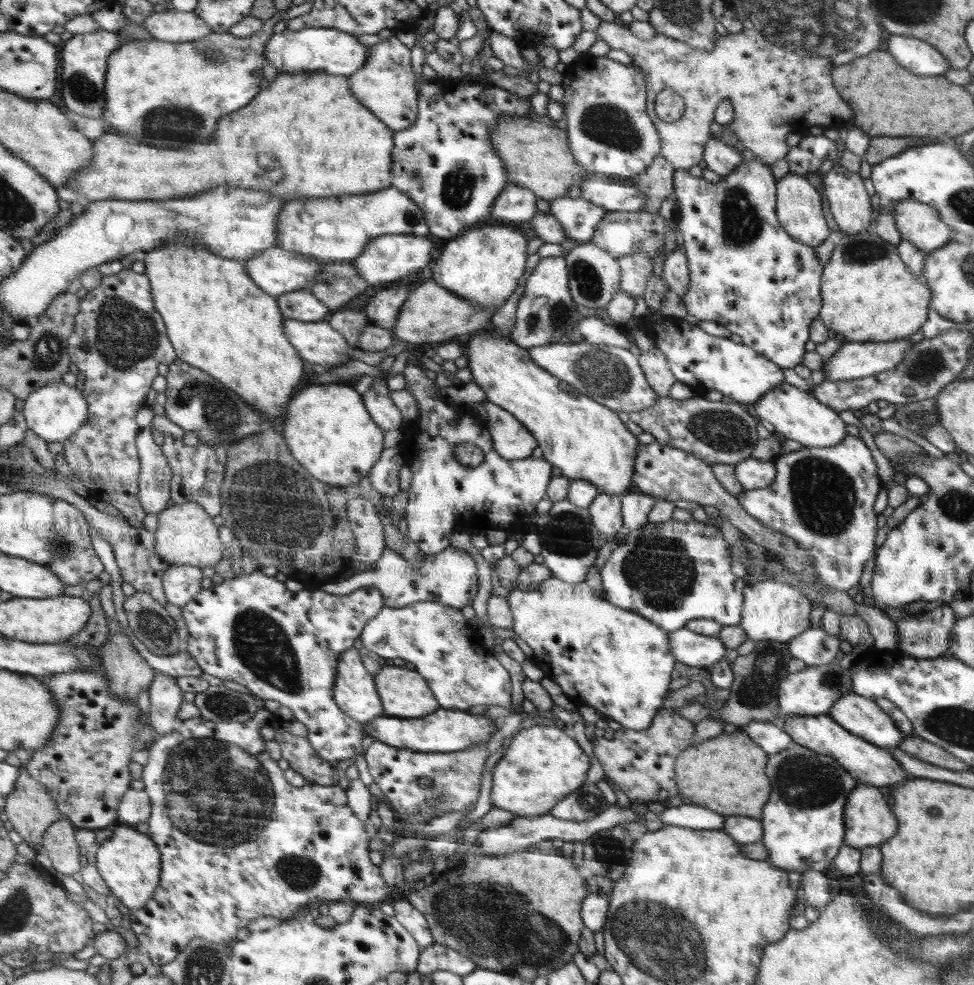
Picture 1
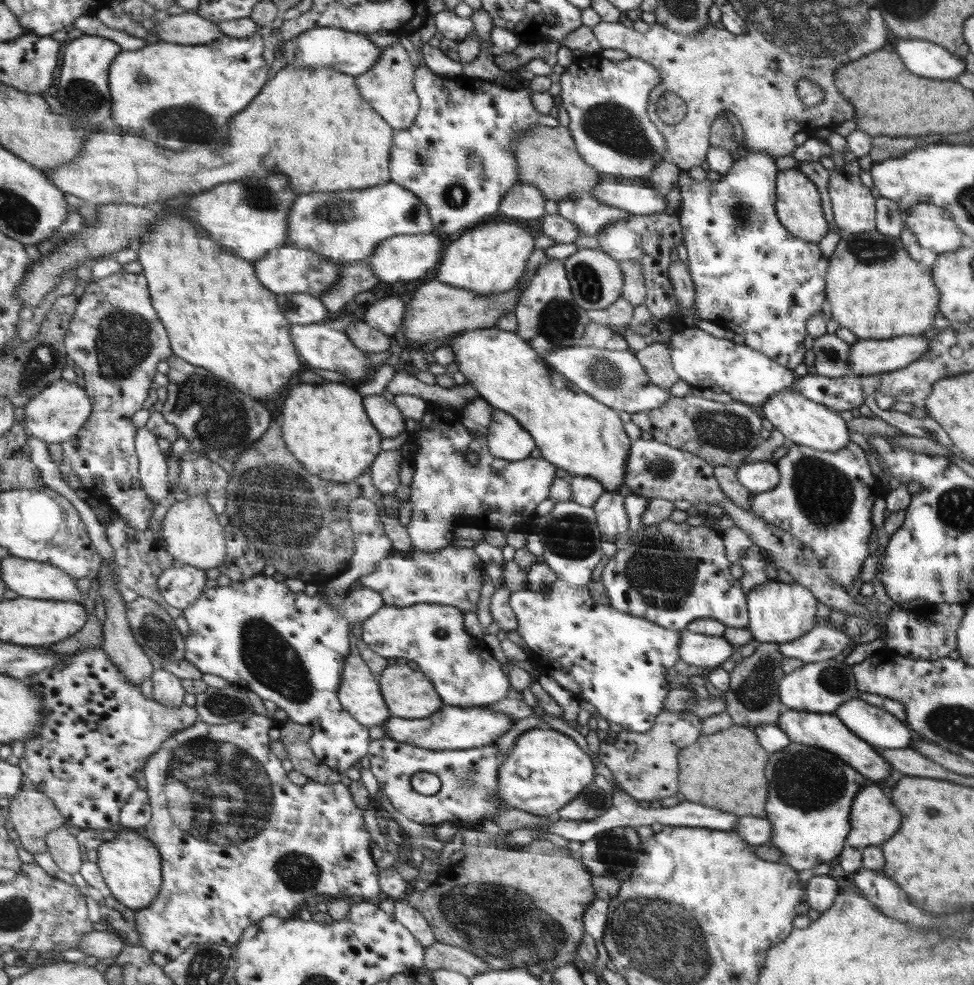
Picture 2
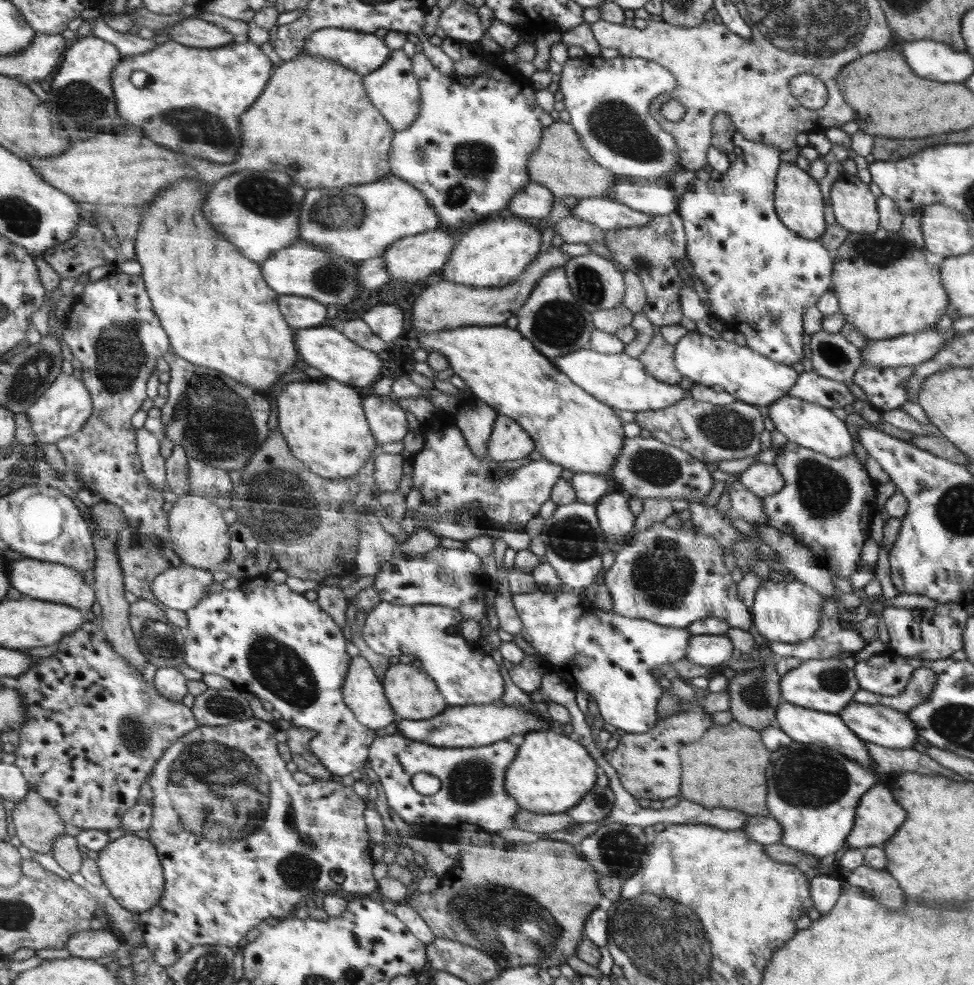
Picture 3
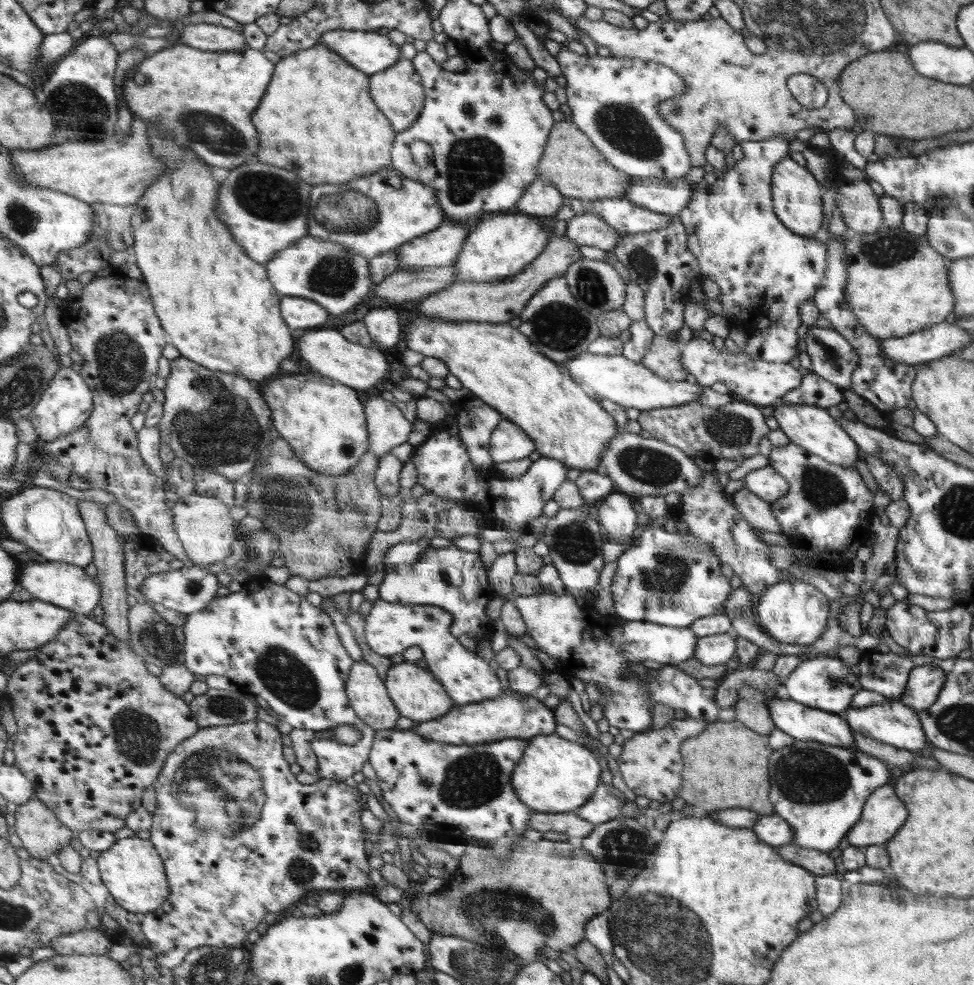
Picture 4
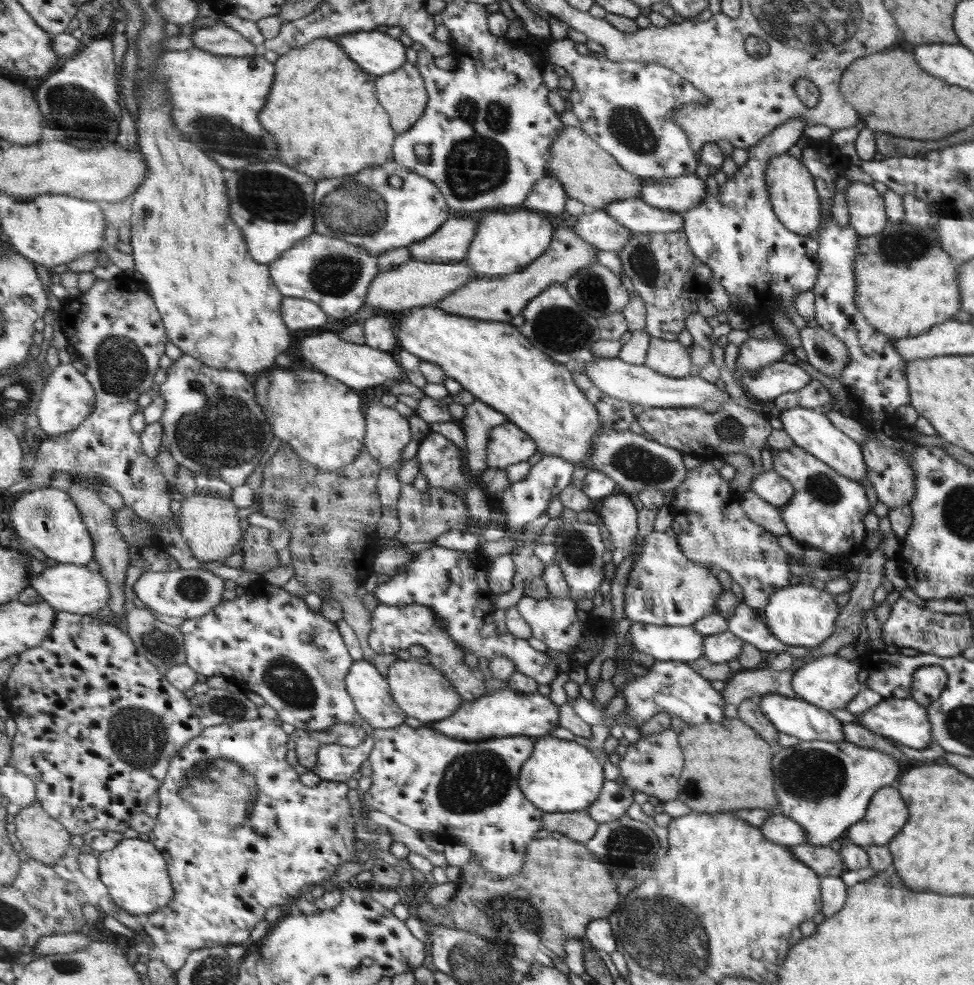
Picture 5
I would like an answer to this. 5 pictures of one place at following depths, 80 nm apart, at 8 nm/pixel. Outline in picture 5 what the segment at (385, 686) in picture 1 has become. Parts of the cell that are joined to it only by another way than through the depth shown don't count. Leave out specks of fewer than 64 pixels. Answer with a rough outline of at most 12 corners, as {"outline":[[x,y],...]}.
{"outline":[[417,658],[386,674],[410,718],[452,717],[463,697],[446,674]]}

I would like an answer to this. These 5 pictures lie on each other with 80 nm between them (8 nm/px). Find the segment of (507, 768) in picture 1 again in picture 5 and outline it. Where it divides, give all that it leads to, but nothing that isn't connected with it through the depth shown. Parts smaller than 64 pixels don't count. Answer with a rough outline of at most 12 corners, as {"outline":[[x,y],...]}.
{"outline":[[536,739],[519,786],[546,812],[594,804],[602,766],[576,740]]}

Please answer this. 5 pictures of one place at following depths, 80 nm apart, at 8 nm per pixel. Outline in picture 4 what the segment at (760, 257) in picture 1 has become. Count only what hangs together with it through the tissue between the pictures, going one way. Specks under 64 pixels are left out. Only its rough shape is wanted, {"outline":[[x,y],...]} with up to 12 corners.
{"outline":[[783,134],[677,214],[751,359],[798,356],[827,246],[775,213]]}

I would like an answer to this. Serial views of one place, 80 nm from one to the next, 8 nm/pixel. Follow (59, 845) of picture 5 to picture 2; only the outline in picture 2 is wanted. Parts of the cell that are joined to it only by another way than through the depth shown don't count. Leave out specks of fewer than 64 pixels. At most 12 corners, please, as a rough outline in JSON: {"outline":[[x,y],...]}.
{"outline":[[26,778],[8,815],[23,846],[48,850],[68,822],[56,800]]}

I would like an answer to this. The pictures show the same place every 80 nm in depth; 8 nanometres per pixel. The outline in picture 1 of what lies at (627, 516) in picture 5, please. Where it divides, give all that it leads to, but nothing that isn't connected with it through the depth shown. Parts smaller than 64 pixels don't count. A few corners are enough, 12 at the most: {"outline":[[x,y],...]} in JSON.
{"outline":[[600,493],[588,508],[611,544],[622,528],[620,495]]}

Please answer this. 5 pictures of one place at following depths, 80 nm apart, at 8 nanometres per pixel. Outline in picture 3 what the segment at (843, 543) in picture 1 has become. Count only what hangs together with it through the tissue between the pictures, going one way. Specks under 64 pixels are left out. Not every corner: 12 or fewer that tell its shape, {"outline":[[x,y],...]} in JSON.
{"outline":[[791,441],[769,526],[849,578],[872,542],[880,484],[856,454]]}

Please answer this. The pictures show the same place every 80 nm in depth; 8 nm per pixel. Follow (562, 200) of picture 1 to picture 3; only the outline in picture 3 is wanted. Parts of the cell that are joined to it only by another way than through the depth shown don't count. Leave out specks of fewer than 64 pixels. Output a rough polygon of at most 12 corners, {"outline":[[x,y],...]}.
{"outline":[[606,197],[581,198],[571,215],[600,230],[646,226],[652,214]]}

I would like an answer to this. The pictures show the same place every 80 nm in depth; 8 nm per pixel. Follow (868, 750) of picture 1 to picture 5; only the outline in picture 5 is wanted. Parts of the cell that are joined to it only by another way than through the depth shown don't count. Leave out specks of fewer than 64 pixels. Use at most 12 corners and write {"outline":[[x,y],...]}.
{"outline":[[782,694],[757,699],[779,732],[803,741],[840,742],[831,711]]}

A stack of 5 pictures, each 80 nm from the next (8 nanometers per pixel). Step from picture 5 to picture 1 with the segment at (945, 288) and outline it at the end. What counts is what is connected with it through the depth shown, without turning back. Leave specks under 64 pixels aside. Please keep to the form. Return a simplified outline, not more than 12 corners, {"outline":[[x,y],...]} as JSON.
{"outline":[[876,230],[824,265],[819,318],[845,342],[908,337],[932,290]]}

